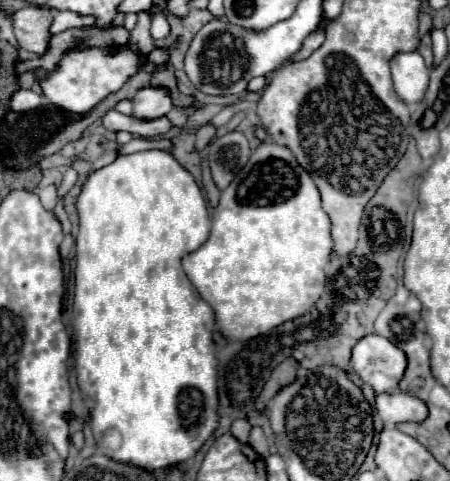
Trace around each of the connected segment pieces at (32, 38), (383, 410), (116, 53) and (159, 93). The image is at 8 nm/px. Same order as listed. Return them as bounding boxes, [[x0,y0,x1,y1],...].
[[10,8,52,54],[374,392,426,426],[40,46,140,114],[132,86,174,120]]

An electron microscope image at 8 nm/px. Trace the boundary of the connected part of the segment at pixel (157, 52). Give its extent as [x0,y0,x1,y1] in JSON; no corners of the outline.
[148,48,170,66]

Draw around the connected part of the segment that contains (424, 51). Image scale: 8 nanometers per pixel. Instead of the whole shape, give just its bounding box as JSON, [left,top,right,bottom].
[418,34,434,66]

